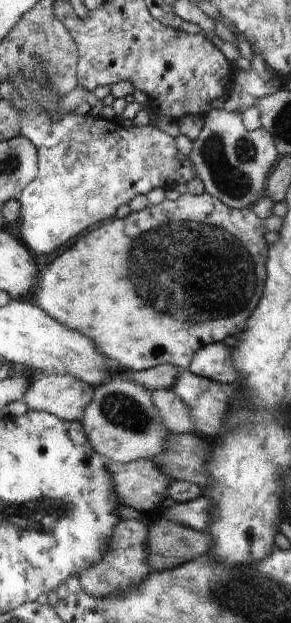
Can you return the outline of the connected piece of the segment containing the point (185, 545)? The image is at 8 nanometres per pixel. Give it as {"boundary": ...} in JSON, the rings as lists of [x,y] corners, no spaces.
{"boundary":[[[162,517],[148,528],[148,533],[148,564],[153,571],[180,567],[208,555],[213,548],[209,534]]]}

